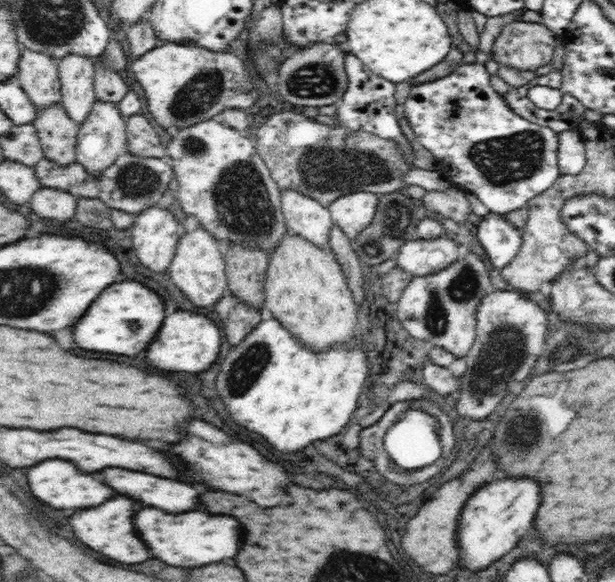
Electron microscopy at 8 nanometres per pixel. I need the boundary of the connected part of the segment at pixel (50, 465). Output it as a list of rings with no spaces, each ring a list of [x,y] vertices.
[[[65,459],[43,461],[35,467],[31,467],[27,473],[27,479],[29,479],[29,487],[31,487],[33,495],[39,497],[43,503],[57,507],[57,509],[95,507],[95,505],[101,505],[115,495],[115,491],[109,485],[105,485],[103,481],[99,481],[97,475],[81,473],[71,461],[65,461]]]

